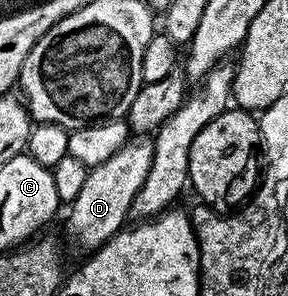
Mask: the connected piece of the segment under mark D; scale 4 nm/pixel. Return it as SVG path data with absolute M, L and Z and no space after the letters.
M139 137L136 141L128 141L124 147L117 149L109 161L101 161L101 165L90 168L85 177L85 185L81 193L69 204L71 211L67 215L67 231L71 239L83 250L90 253L97 250L102 243L109 242L128 222L133 197L137 197L137 189L145 185L145 177L149 177L149 165L153 161L153 142L150 138Z

